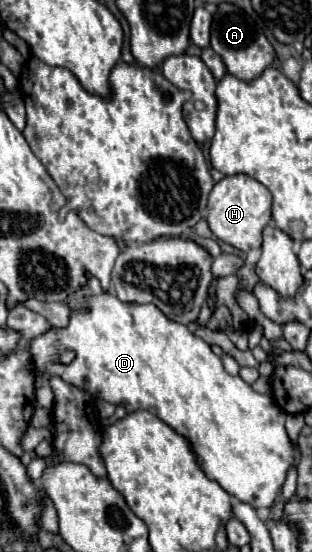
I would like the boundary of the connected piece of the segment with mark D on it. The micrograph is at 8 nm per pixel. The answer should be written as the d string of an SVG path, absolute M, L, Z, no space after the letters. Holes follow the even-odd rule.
M86 274L86 284L80 286L80 290L68 294L66 306L70 308L68 326L52 326L44 334L32 338L28 346L34 368L42 376L58 376L80 390L88 390L94 398L102 398L116 406L122 404L126 412L148 410L192 444L208 478L218 482L230 496L236 496L254 508L268 508L274 504L286 472L294 464L294 446L284 428L286 414L270 396L254 392L240 376L230 376L224 370L222 360L210 350L210 344L192 334L188 326L172 322L152 304L120 302L114 294L102 290L98 278L92 278L90 274ZM64 350L76 354L70 364L60 362Z

